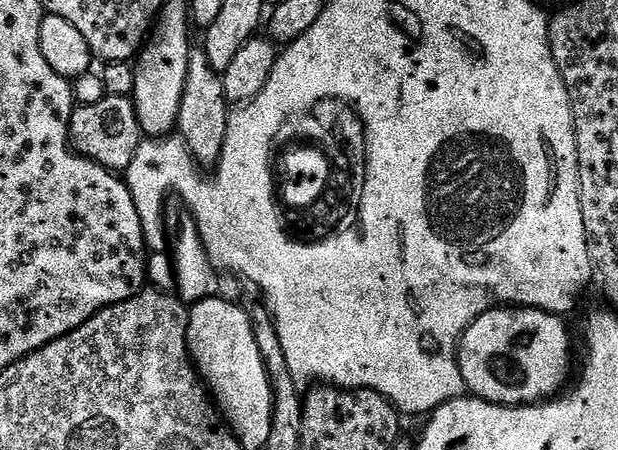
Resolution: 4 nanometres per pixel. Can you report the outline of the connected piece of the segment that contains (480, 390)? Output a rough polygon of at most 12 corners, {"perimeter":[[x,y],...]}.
{"perimeter":[[497,308],[458,351],[467,393],[531,406],[569,385],[561,315]]}

